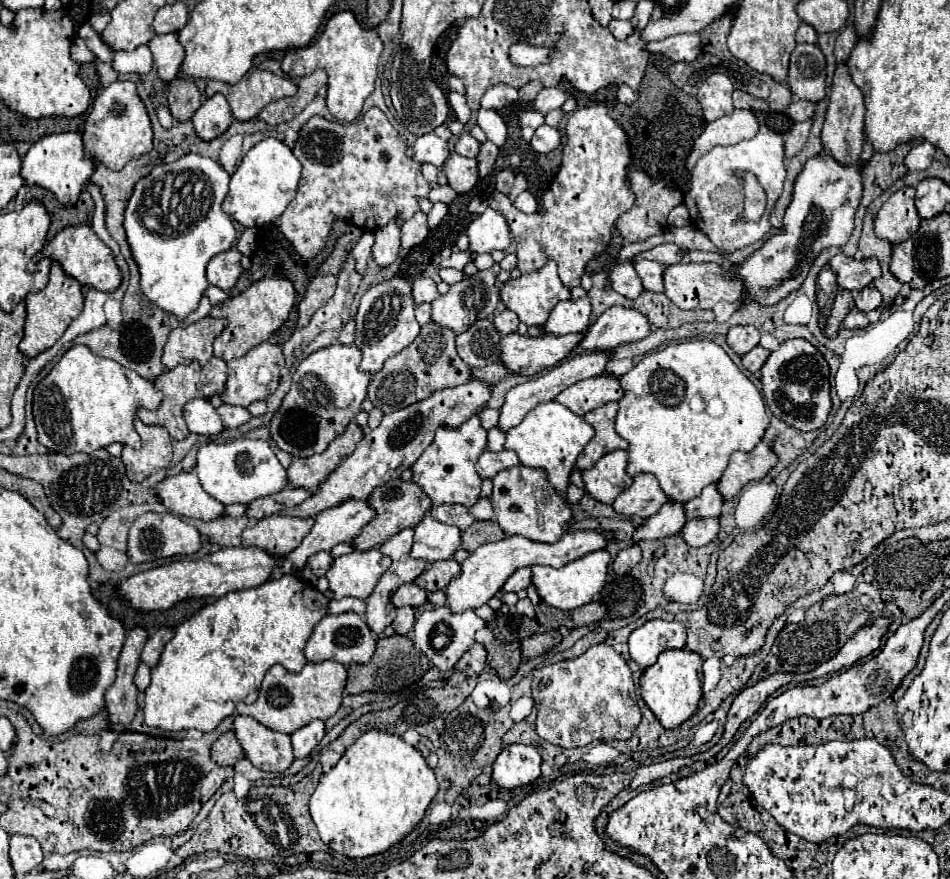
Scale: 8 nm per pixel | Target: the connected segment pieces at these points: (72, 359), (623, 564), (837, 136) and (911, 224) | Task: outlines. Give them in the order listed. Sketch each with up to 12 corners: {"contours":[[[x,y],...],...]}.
{"contours":[[[68,349],[34,389],[38,441],[72,455],[140,449],[154,383]],[[638,545],[614,557],[614,573],[624,575],[642,559]],[[840,63],[822,131],[824,153],[856,163],[864,95]],[[914,187],[880,207],[874,231],[896,245],[918,231]]]}

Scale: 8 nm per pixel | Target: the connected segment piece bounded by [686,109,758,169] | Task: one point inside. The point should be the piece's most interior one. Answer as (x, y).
(742, 124)

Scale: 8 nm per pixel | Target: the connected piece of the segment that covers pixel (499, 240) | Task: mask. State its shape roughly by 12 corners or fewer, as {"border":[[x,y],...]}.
{"border":[[492,207],[466,233],[470,251],[510,247],[506,217]]}

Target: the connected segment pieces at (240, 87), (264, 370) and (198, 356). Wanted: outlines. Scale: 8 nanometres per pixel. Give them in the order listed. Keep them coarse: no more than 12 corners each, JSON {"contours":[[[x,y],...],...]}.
{"contours":[[[252,71],[236,85],[208,81],[206,95],[222,93],[238,121],[268,103],[296,95],[288,77]],[[268,341],[228,361],[222,401],[248,407],[276,391],[284,355]],[[204,317],[174,329],[164,347],[166,369],[206,365],[228,325]]]}

